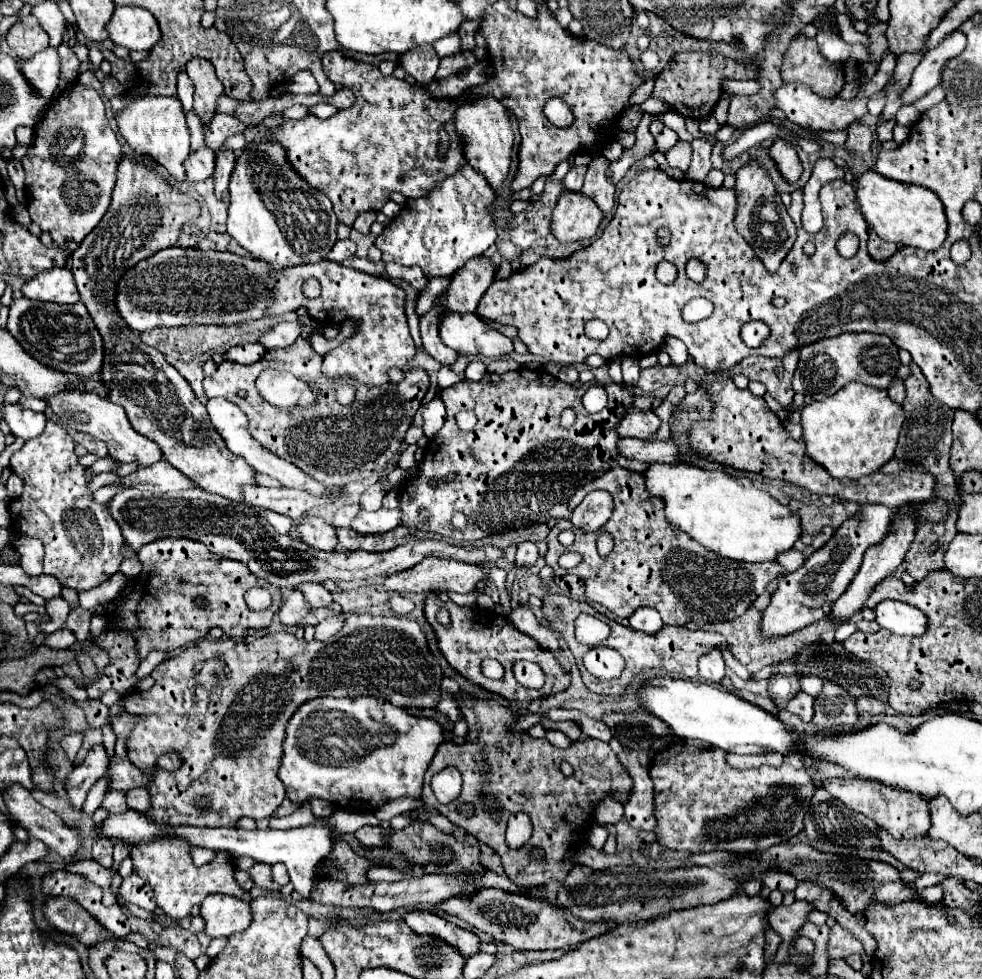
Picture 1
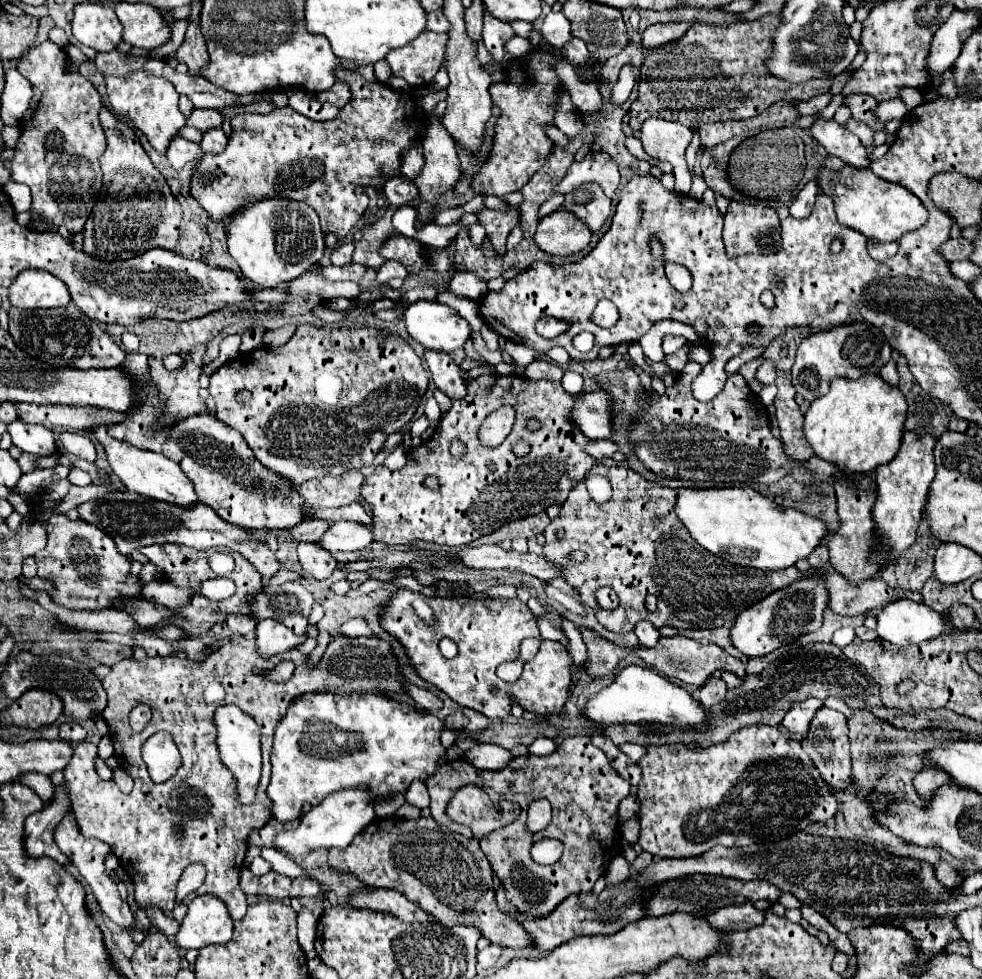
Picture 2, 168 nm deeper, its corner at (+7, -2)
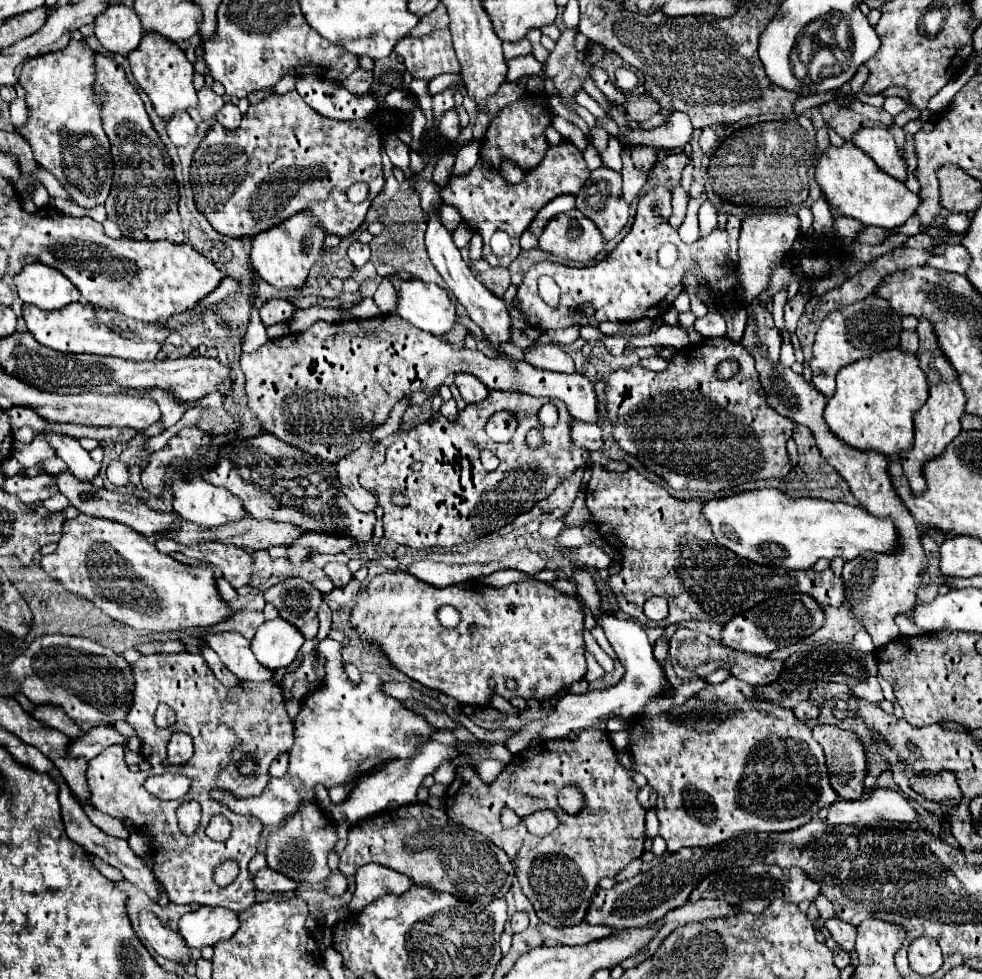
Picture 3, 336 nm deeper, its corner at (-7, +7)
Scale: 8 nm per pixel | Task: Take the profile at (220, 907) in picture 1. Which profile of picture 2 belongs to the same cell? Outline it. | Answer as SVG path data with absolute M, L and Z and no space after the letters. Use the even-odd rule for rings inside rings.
M212 894L196 896L188 904L188 914L182 920L176 944L180 948L204 948L210 944L228 942L234 934L234 920L230 918L224 902Z

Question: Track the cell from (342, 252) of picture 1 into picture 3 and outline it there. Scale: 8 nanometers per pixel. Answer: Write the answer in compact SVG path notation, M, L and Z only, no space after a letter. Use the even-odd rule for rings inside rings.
M352 241L348 247L348 257L354 263L354 267L362 267L370 259L370 247L360 241Z

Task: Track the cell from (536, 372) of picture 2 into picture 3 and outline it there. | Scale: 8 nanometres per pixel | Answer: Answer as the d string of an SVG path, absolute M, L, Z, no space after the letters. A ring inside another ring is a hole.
M536 345L524 349L524 359L546 371L560 371L560 373L574 373L574 361L560 345Z

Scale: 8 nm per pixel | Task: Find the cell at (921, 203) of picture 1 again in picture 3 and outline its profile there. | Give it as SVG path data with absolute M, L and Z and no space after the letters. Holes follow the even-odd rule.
M852 141L842 147L830 145L826 153L820 155L816 163L816 183L822 189L826 201L838 209L840 215L862 221L864 225L894 229L902 227L908 217L912 217L920 205L920 195L908 191L908 187L884 173L862 149Z

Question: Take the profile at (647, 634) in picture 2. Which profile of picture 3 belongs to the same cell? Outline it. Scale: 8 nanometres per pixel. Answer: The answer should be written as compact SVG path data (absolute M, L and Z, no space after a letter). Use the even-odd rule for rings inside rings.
M658 639L654 645L654 657L658 657L658 663L666 669L666 661L668 661L668 641L666 639Z

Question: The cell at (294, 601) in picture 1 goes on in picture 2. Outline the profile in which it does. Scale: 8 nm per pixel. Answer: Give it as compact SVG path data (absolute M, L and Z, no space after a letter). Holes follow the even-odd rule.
M270 618L260 620L256 626L256 644L264 658L286 652L286 650L302 644L304 640L306 640L304 636L292 634L292 630L288 630L284 624L270 620Z

